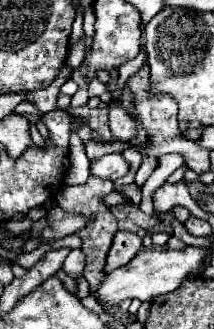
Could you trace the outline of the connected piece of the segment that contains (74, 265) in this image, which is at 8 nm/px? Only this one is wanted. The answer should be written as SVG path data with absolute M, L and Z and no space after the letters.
M71 250L69 256L65 258L63 270L69 276L79 276L79 274L83 274L83 266L85 266L85 254L81 250Z

